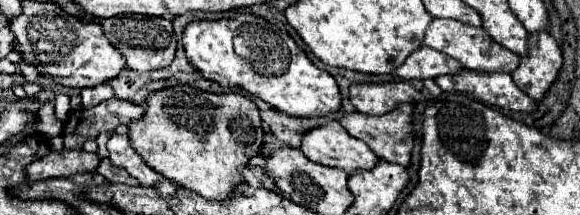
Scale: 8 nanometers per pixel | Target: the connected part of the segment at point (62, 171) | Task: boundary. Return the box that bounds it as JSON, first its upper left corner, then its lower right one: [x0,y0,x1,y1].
[26,150,100,180]

